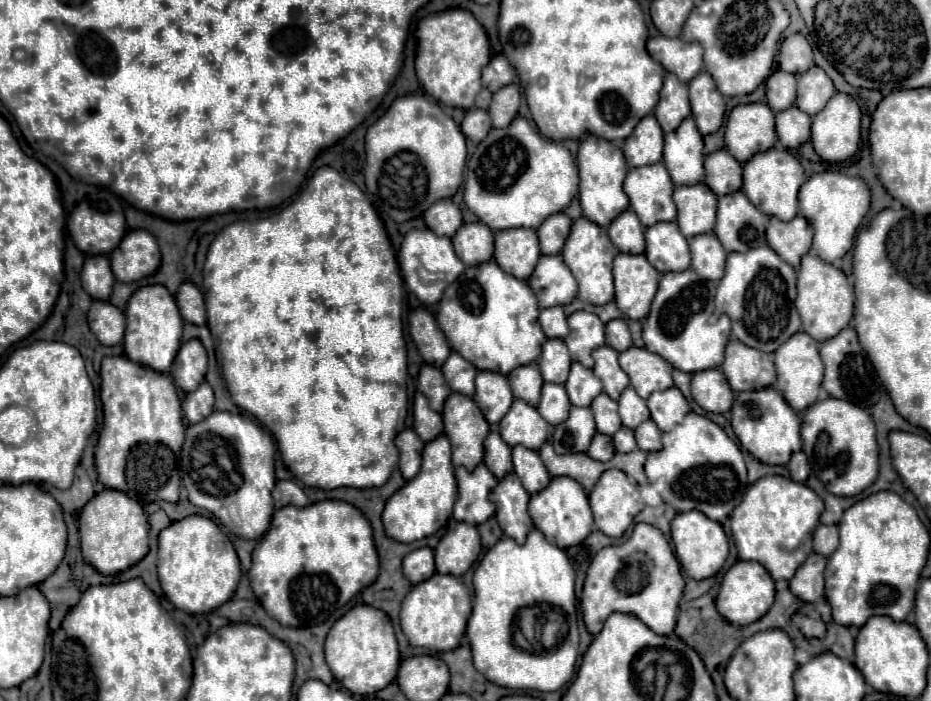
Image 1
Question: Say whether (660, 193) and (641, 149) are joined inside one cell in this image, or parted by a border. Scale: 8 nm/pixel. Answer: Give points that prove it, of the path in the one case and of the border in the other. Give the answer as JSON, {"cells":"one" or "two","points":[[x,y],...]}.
{"cells":"two","points":[[628,170],[634,169],[635,167],[653,165],[653,163],[658,163],[659,161],[662,161]]}

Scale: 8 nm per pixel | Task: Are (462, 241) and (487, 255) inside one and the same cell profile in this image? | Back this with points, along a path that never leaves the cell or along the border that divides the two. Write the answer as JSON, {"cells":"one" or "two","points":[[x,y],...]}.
{"cells":"one","points":[[483,255]]}

